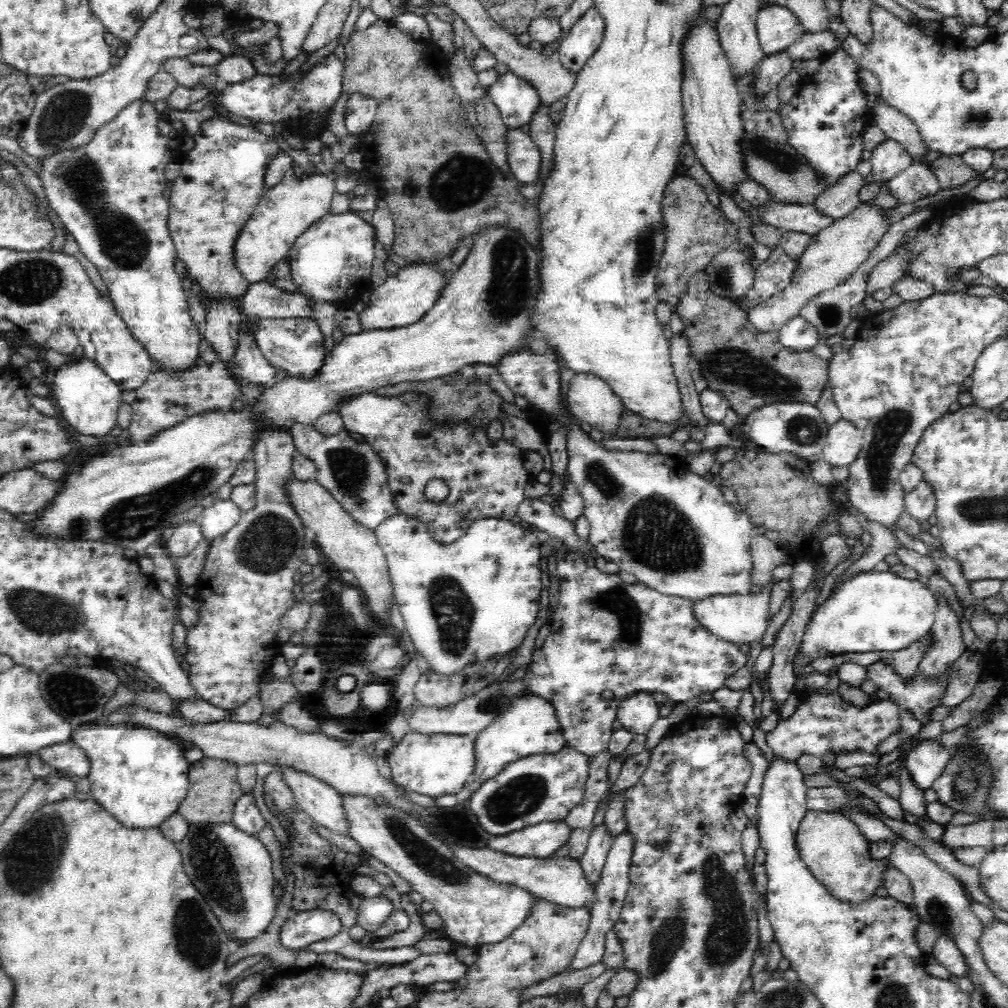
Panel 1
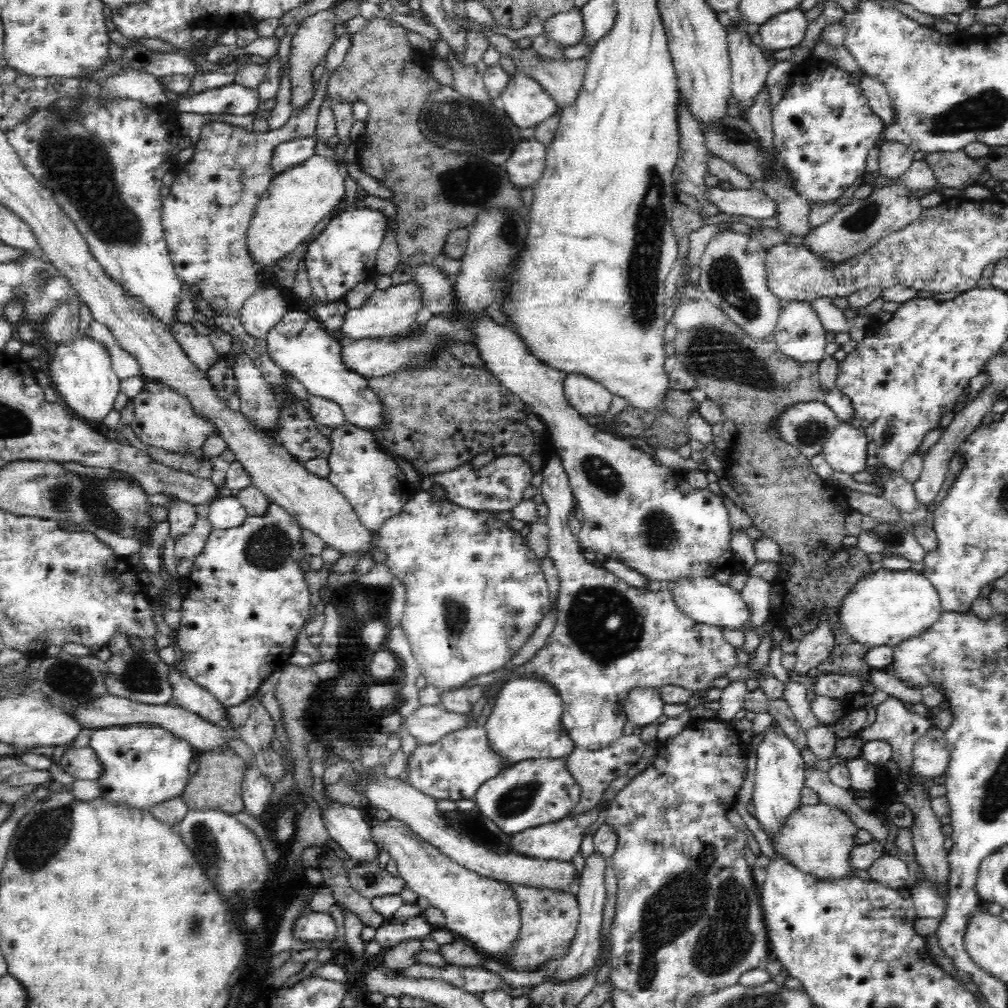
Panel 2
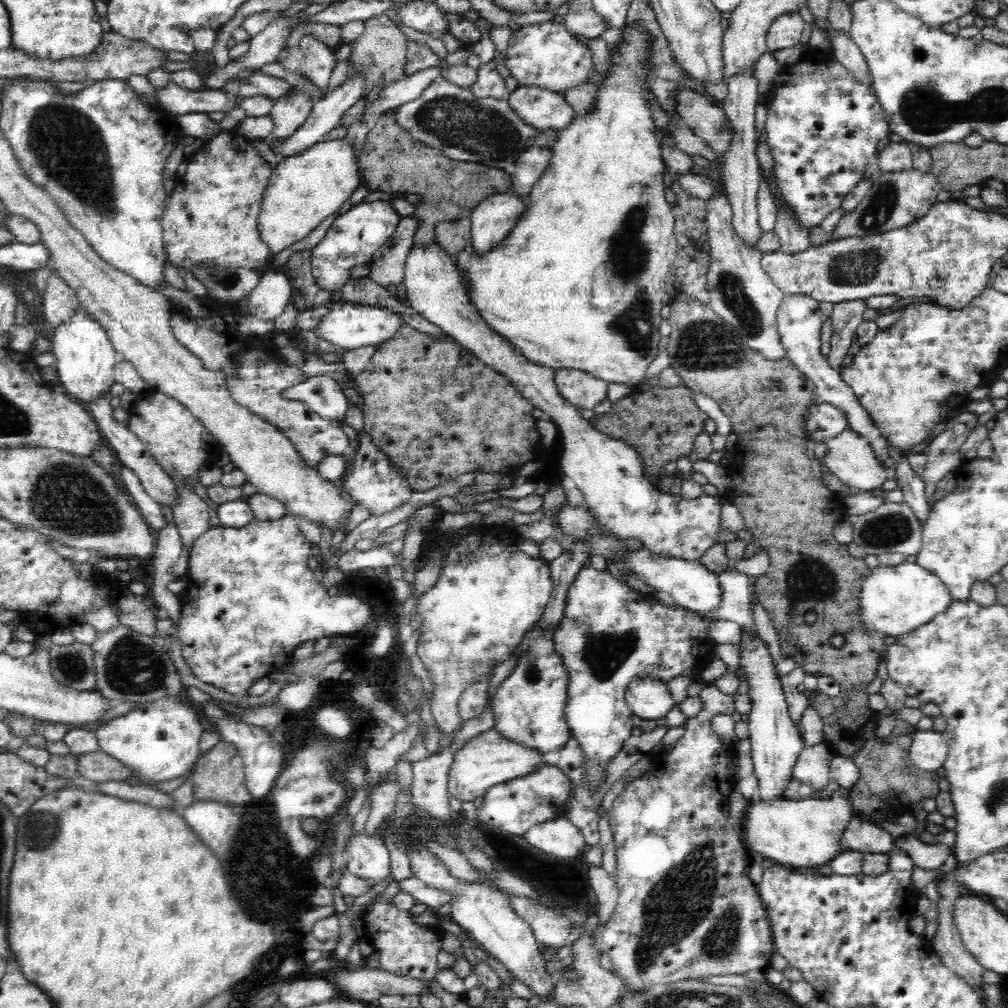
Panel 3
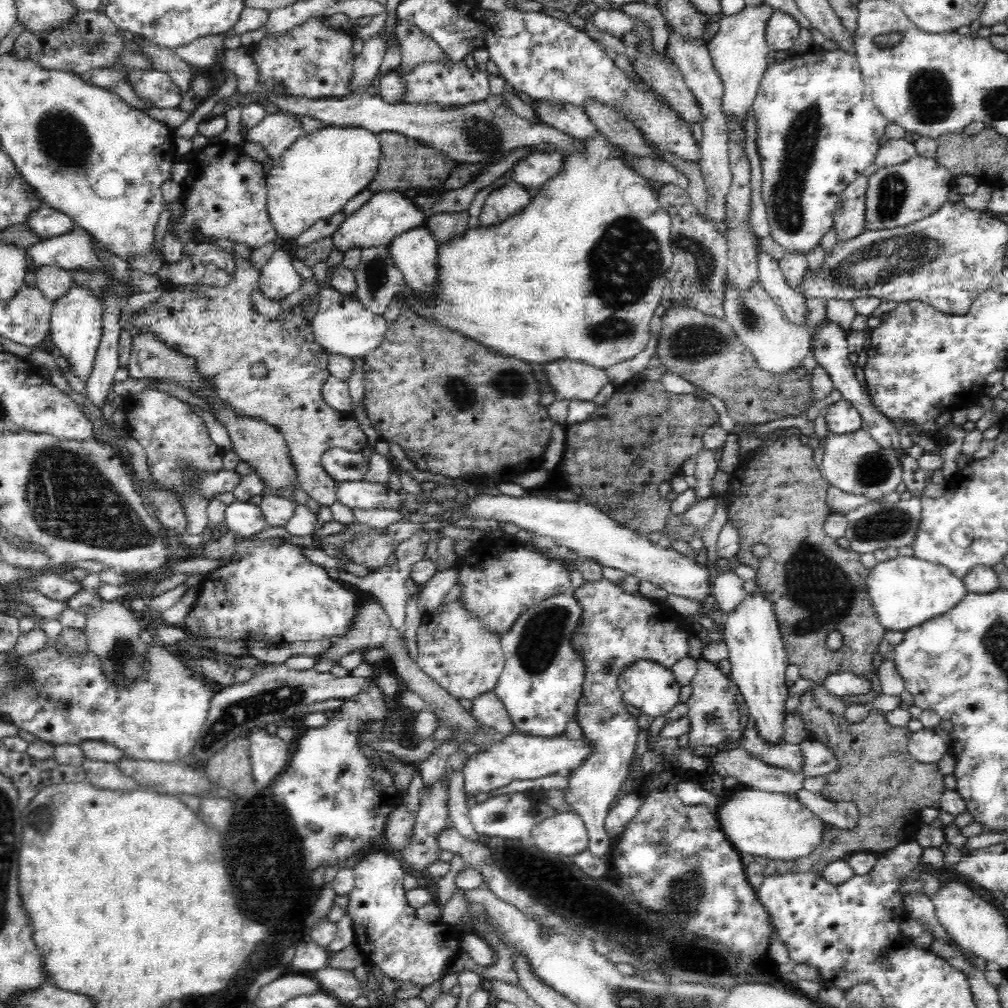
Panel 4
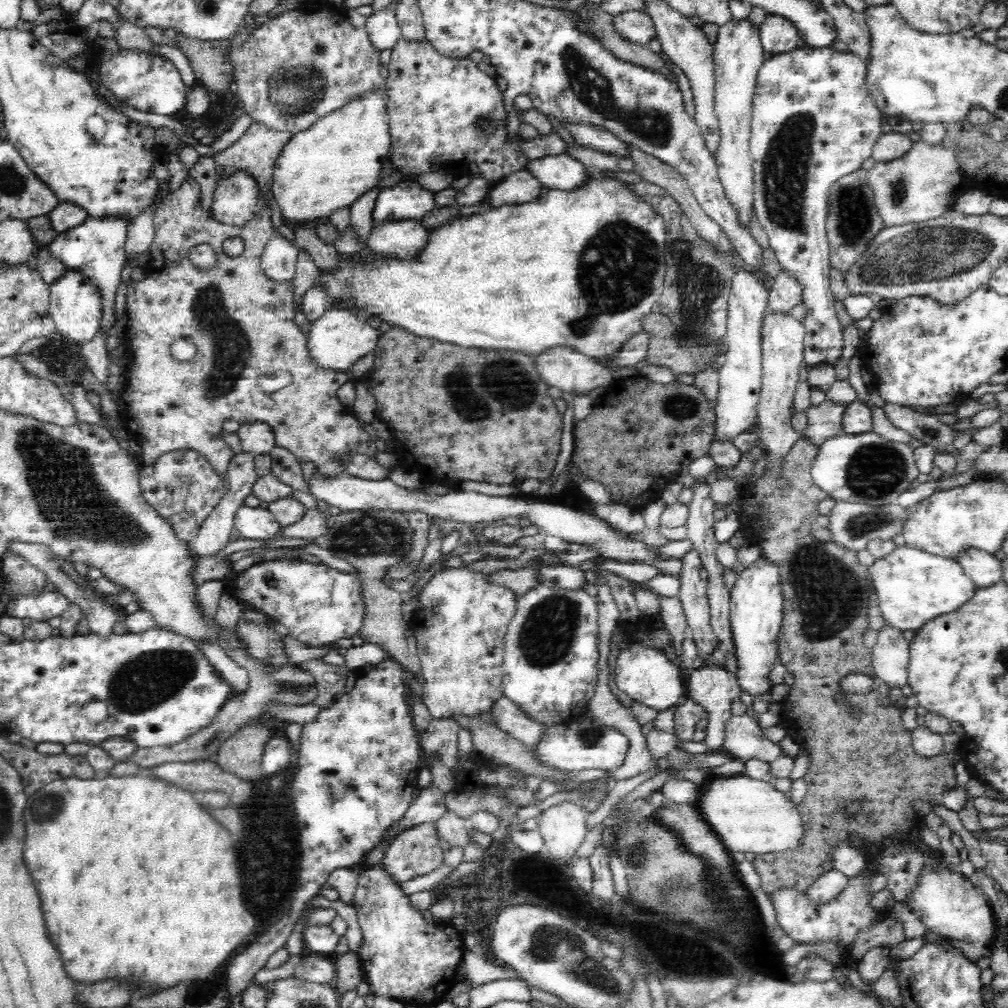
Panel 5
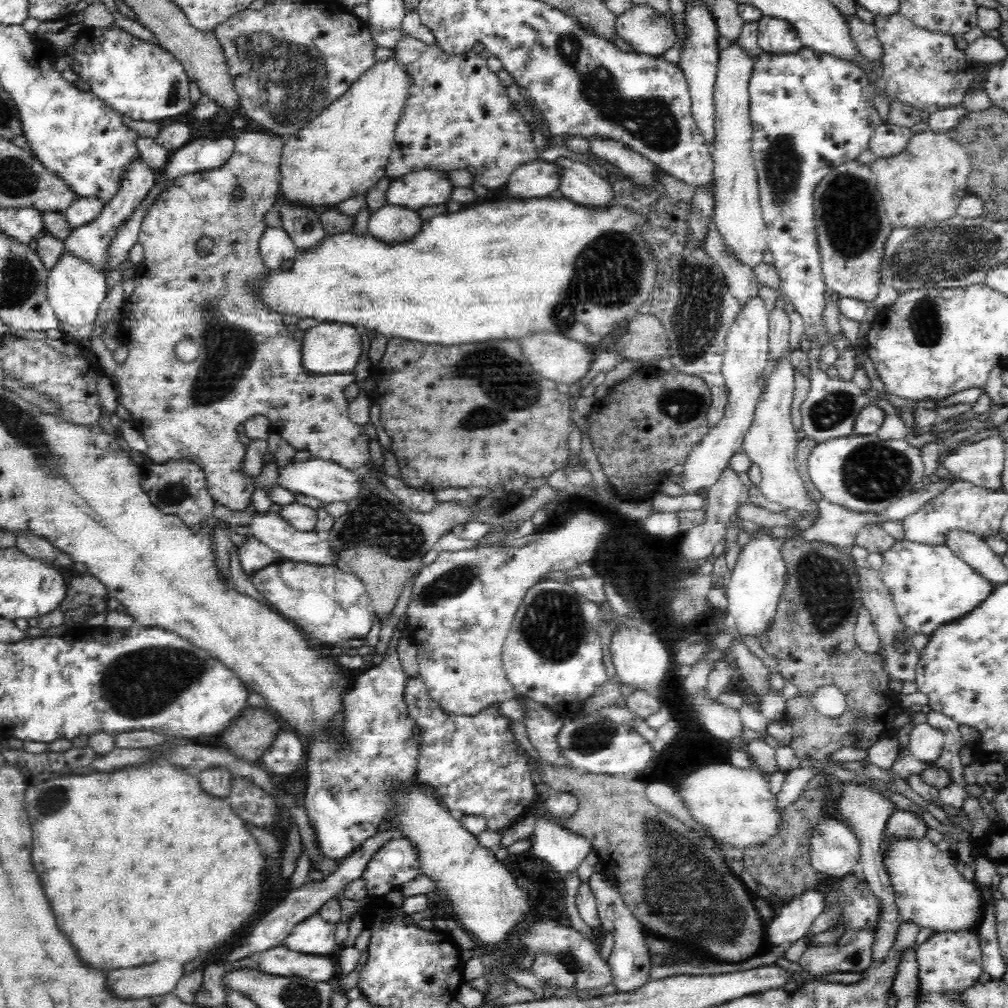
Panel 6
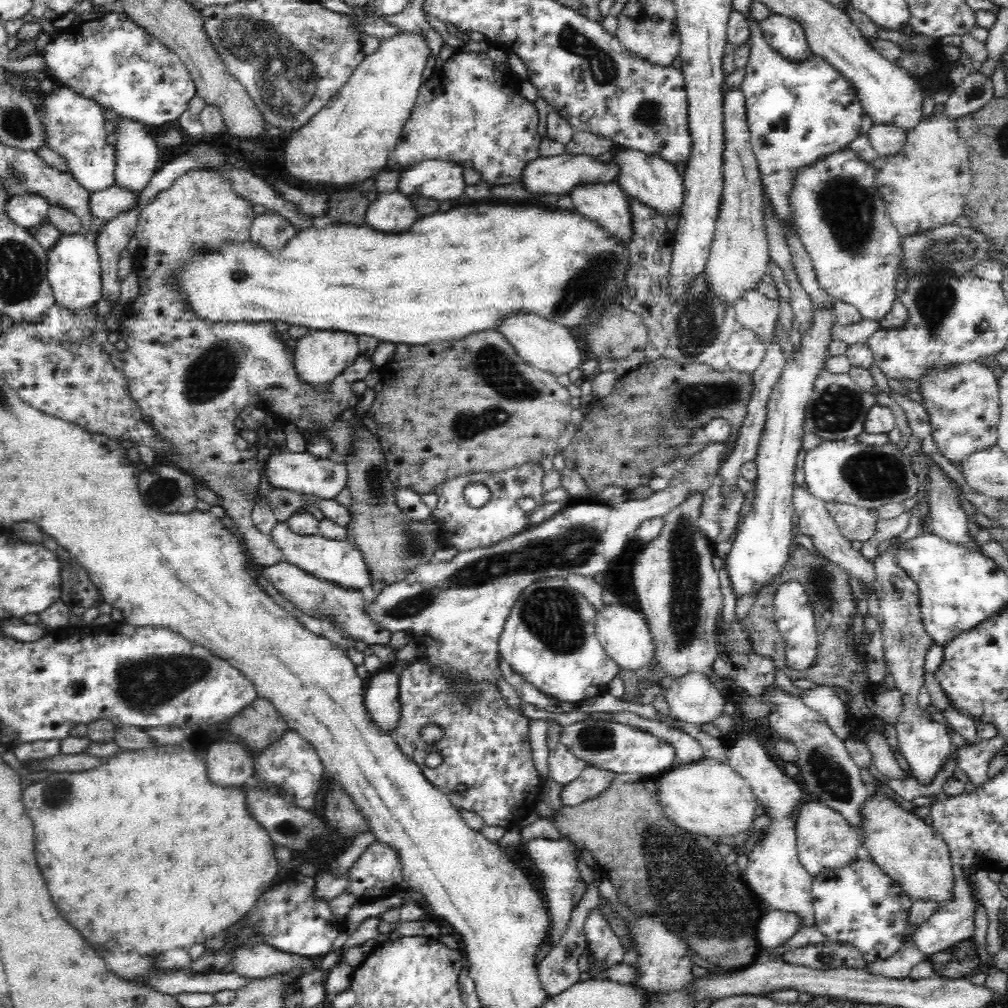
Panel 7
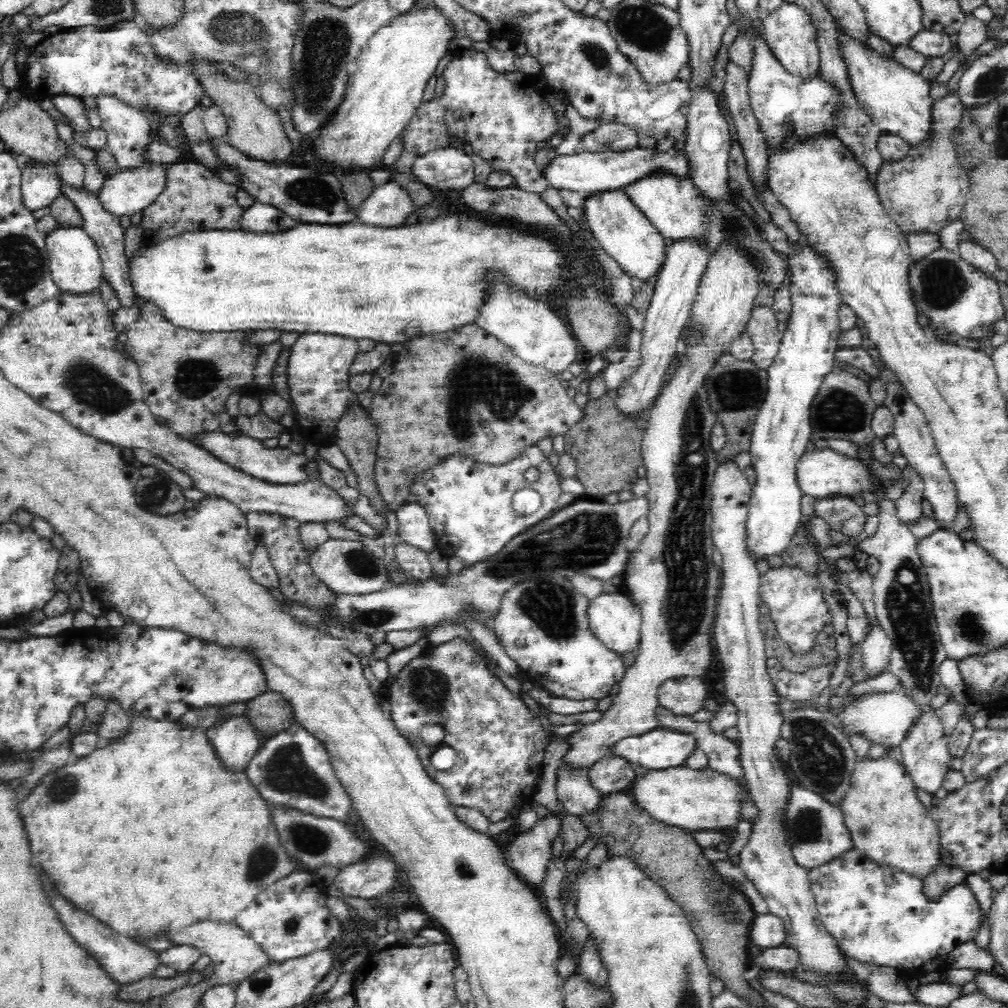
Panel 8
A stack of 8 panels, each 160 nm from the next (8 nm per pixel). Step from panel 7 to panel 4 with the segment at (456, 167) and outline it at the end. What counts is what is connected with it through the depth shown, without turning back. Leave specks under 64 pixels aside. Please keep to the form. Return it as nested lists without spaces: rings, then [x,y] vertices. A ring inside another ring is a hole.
[[[384,191],[373,194],[364,206],[360,206],[354,214],[346,216],[342,224],[330,234],[332,250],[337,249],[344,254],[353,248],[361,252],[366,248],[374,248],[374,246],[388,246],[398,234],[411,228],[420,227],[424,215],[413,206],[413,202],[408,197],[402,195],[402,192]]]

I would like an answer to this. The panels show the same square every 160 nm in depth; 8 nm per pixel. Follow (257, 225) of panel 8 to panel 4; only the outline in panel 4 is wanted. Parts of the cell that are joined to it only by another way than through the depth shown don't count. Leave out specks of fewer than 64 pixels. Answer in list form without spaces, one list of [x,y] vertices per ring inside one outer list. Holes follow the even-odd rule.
[[[276,249],[260,271],[260,291],[270,300],[280,300],[296,292],[303,283],[304,275],[292,267],[292,253]]]

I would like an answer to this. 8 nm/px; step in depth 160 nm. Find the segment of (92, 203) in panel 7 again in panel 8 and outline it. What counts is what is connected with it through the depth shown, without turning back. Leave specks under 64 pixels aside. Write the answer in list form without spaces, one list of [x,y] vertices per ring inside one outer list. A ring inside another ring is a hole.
[[[148,164],[137,169],[117,170],[108,176],[97,192],[100,205],[120,219],[123,216],[131,218],[155,202],[164,190],[166,167]]]

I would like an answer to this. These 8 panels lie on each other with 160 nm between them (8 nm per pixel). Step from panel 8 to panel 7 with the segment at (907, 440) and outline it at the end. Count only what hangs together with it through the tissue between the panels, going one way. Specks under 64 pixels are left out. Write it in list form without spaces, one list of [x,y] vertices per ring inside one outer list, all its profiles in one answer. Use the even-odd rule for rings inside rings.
[[[934,462],[926,472],[930,479],[929,515],[931,518],[930,533],[934,533],[943,540],[959,544],[963,548],[982,554],[974,536],[969,533],[968,521],[970,517],[962,510],[958,503],[955,485],[943,474],[943,470]]]

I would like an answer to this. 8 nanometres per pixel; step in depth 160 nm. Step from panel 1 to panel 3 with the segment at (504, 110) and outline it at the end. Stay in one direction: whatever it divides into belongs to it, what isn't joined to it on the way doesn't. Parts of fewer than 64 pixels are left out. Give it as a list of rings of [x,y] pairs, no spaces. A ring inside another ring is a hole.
[[[518,85],[507,101],[516,115],[536,131],[563,129],[575,114],[562,94],[536,86]]]

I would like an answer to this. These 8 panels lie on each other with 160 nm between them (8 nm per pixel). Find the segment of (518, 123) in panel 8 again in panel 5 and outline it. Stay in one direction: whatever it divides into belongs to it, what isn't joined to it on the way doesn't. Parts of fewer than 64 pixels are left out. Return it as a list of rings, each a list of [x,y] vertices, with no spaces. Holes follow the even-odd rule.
[[[404,37],[393,46],[391,53],[391,62],[387,66],[390,75],[385,80],[386,90],[386,112],[388,116],[388,132],[390,132],[391,147],[389,148],[390,160],[396,171],[403,172],[403,174],[412,174],[416,176],[420,172],[428,172],[428,170],[442,170],[442,168],[448,168],[452,164],[469,164],[474,162],[478,164],[478,170],[476,172],[482,172],[482,176],[489,180],[489,182],[499,182],[505,176],[516,172],[518,169],[524,168],[524,164],[527,163],[526,157],[518,150],[518,142],[510,142],[506,144],[506,128],[504,128],[504,104],[502,104],[502,91],[497,85],[497,81],[493,80],[491,76],[488,76],[481,72],[470,58],[454,59],[442,56],[428,41],[412,43],[408,42]],[[478,120],[493,120],[495,122],[495,131],[491,135],[480,135],[480,131],[476,131],[474,124]]]

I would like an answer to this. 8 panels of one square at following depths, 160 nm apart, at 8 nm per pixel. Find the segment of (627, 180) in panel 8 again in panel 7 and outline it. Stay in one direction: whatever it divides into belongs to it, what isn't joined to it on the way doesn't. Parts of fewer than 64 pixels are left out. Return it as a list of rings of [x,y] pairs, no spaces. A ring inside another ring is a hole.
[[[567,152],[558,156],[538,157],[526,164],[520,176],[524,191],[536,195],[565,195],[572,191],[578,184],[594,184],[594,182],[606,184],[616,181],[618,177],[618,165],[616,163],[603,164],[595,157],[588,155],[568,154]]]

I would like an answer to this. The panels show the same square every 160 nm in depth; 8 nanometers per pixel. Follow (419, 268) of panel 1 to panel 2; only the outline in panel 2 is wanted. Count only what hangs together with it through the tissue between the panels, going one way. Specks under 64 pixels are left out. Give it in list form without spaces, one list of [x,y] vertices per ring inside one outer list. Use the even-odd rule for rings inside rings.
[[[415,280],[392,284],[387,289],[374,290],[360,308],[350,309],[344,317],[341,332],[352,340],[401,335],[416,322],[416,316],[422,308],[421,288]]]

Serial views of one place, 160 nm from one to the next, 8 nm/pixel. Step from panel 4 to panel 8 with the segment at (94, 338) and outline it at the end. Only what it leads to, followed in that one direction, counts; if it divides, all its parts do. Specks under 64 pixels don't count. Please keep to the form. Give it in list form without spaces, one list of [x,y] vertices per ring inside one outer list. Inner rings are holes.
[[[81,226],[56,227],[45,238],[51,279],[59,292],[83,295],[99,288],[103,276],[101,256],[91,236]]]

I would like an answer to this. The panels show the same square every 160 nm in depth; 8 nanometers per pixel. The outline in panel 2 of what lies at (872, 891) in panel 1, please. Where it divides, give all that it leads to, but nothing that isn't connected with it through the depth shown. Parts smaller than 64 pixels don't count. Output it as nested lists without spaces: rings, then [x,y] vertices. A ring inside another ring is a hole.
[[[827,804],[802,805],[790,816],[780,828],[773,846],[775,850],[799,868],[802,872],[820,880],[840,880],[854,876],[855,868],[851,865],[851,850],[855,844],[857,828],[846,813],[838,807]]]

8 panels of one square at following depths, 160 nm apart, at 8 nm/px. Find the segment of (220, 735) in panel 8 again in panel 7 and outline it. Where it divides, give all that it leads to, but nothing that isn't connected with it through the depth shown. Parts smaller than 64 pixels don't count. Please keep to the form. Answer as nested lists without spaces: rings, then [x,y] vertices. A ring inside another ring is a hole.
[[[238,740],[210,742],[205,751],[206,775],[220,787],[238,787],[251,782],[252,753]]]

